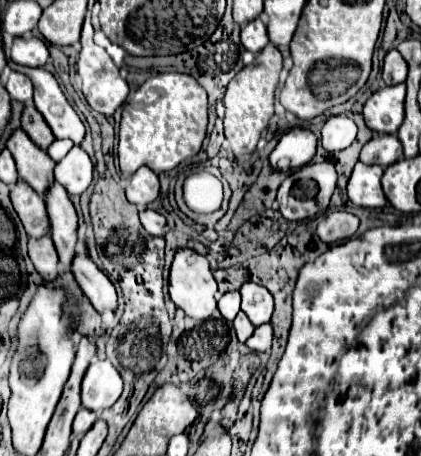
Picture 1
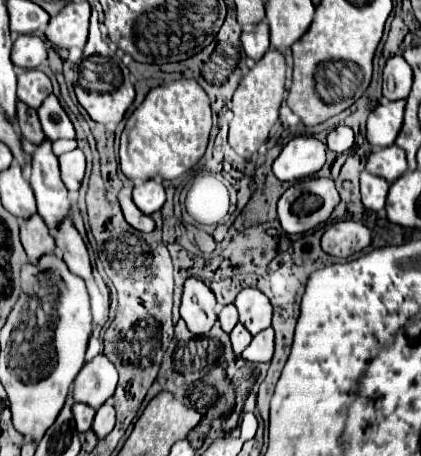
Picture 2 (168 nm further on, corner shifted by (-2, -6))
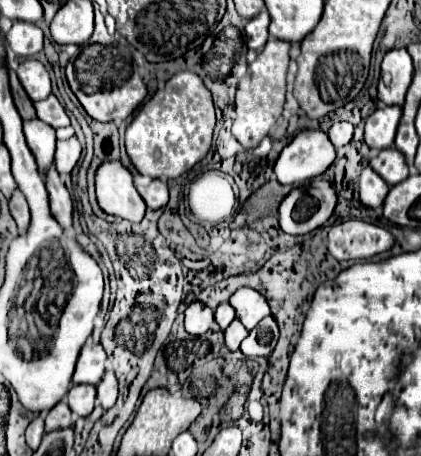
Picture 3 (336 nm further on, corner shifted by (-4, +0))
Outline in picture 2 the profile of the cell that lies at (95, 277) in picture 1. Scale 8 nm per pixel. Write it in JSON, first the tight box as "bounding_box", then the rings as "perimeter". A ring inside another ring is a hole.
{"bounding_box":[56,221,92,281],"perimeter":[[[62,221],[56,233],[56,245],[62,247],[64,251],[64,263],[68,265],[68,269],[74,275],[80,275],[84,281],[92,279],[92,265],[90,265],[90,257],[88,257],[88,249],[80,237],[80,233],[76,231],[76,227],[72,225],[72,221]]]}

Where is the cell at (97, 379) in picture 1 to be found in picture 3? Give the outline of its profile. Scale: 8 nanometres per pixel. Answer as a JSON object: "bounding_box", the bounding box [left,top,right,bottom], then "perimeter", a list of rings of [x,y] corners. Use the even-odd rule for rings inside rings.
{"bounding_box":[72,345,106,385],"perimeter":[[[84,345],[76,361],[72,383],[98,385],[104,371],[106,371],[106,353],[102,345]]]}

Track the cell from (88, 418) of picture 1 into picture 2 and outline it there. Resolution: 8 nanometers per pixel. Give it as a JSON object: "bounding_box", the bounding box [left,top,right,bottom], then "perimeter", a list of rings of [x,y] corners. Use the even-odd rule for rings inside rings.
{"bounding_box":[72,403,94,433],"perimeter":[[[74,403],[72,405],[72,413],[74,413],[74,421],[76,421],[76,429],[80,433],[88,431],[92,427],[92,419],[94,419],[94,409],[84,405],[84,403]]]}

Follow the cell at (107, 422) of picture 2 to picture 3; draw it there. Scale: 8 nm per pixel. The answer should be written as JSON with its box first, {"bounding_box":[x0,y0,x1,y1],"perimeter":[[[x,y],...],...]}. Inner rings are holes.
{"bounding_box":[96,369,118,409],"perimeter":[[[106,369],[102,381],[96,385],[96,389],[98,389],[98,403],[104,409],[110,409],[118,397],[118,381],[116,381],[112,369]]]}

